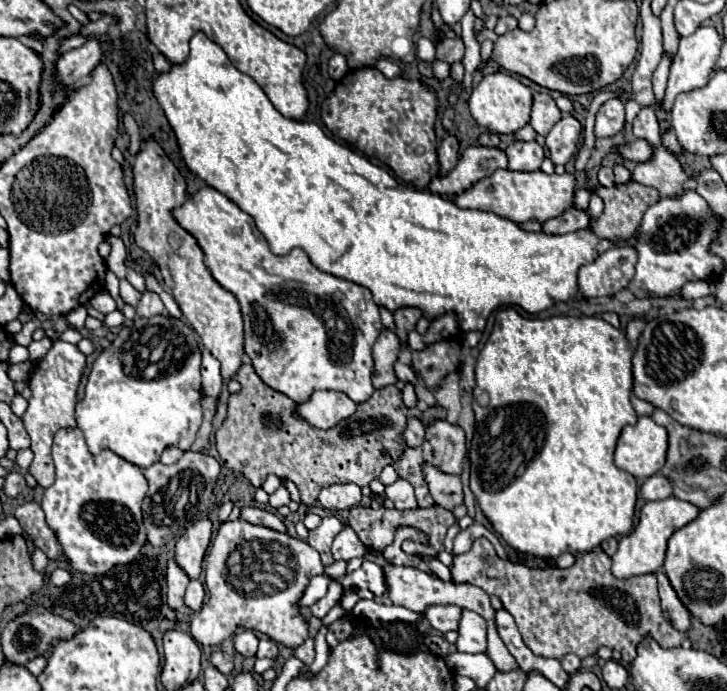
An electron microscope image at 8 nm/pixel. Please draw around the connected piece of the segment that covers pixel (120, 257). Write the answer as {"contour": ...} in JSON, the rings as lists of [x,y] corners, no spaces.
{"contour":[[[108,236],[106,238],[110,244],[112,244],[112,252],[110,256],[106,258],[106,264],[124,264],[126,260],[126,248],[124,248],[124,242],[116,236]]]}

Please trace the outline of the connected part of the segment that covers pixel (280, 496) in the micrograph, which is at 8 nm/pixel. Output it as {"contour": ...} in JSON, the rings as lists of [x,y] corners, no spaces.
{"contour":[[[280,486],[272,496],[270,496],[270,506],[272,508],[278,508],[278,506],[282,506],[282,504],[288,504],[290,502],[290,494],[288,494],[288,490],[284,488],[284,486]]]}

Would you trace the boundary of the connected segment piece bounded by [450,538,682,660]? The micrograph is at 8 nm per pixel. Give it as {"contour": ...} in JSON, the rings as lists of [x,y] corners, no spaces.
{"contour":[[[478,538],[464,554],[454,554],[450,568],[454,582],[468,582],[494,594],[514,616],[524,644],[536,656],[560,660],[564,654],[594,656],[600,646],[618,652],[636,652],[644,636],[652,636],[662,648],[682,646],[682,634],[664,620],[656,576],[644,574],[618,580],[610,574],[610,558],[602,550],[576,556],[570,568],[528,568],[498,558],[486,538]]]}

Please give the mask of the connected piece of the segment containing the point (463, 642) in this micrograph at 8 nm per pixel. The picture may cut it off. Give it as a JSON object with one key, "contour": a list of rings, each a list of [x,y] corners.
{"contour":[[[464,610],[458,628],[460,636],[456,642],[458,652],[468,652],[468,654],[486,652],[486,630],[488,630],[486,620],[480,614],[472,610]]]}

